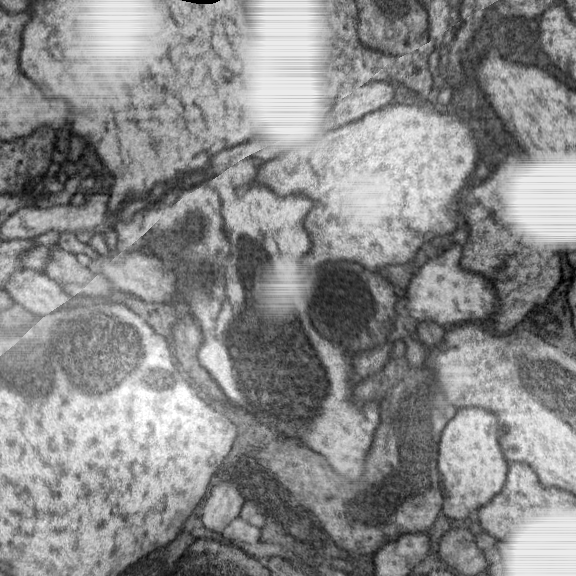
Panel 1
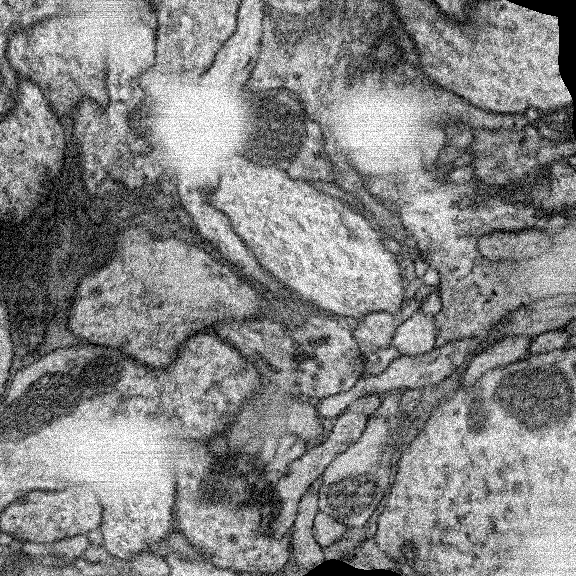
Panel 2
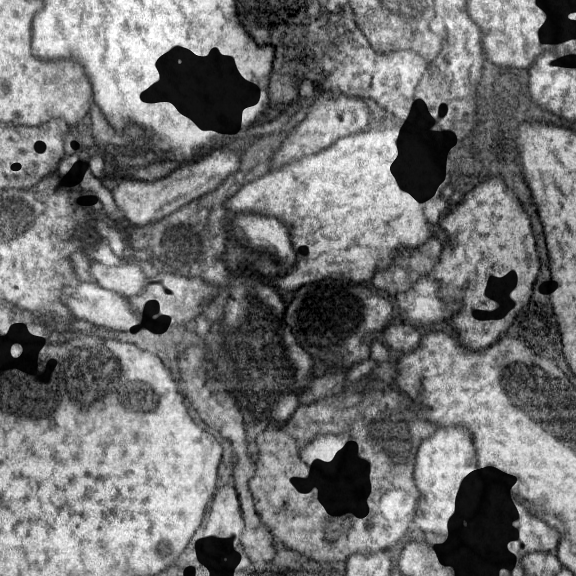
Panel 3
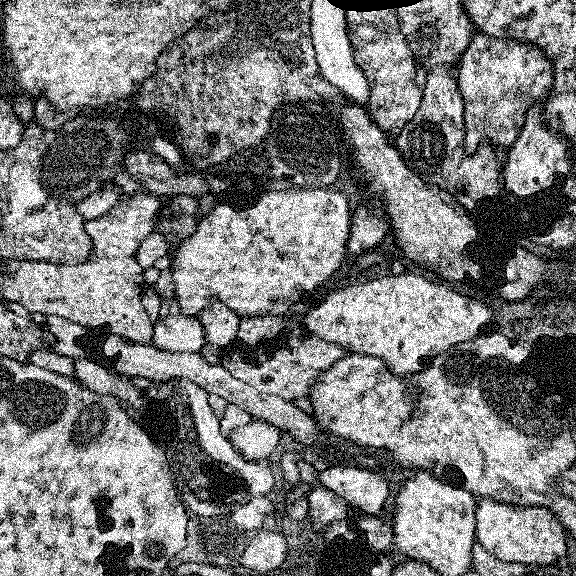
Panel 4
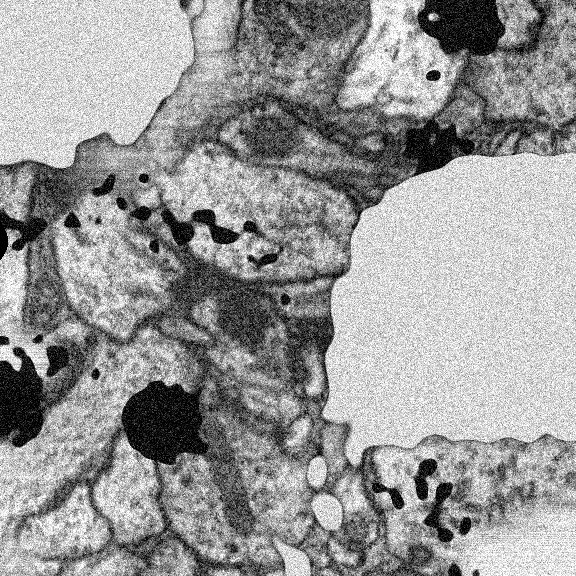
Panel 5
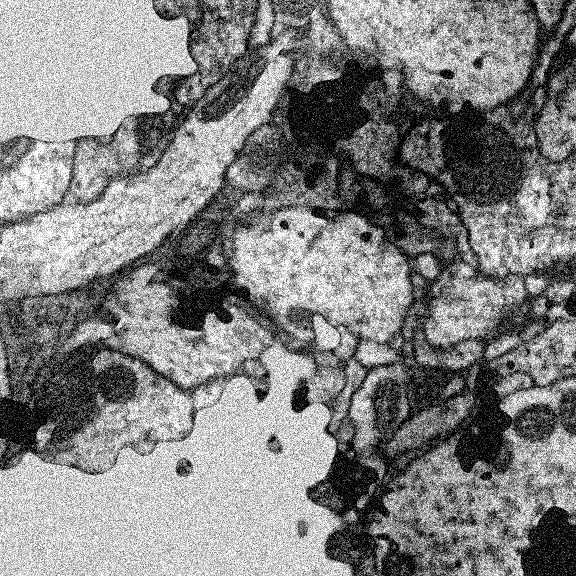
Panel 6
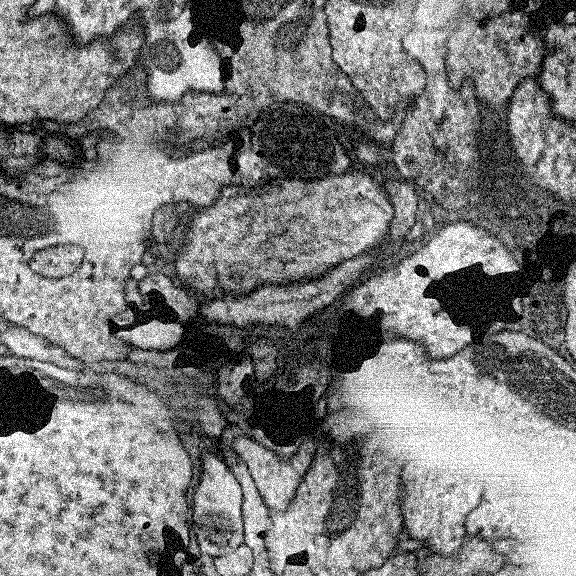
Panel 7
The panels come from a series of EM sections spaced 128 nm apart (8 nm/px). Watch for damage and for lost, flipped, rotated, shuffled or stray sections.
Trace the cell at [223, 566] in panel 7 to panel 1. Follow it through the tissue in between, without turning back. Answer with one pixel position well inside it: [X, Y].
[237, 530]

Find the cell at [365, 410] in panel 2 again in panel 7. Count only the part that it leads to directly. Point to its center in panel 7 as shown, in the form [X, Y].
[236, 375]

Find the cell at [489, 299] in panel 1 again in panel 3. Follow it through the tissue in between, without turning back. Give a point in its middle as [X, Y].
[421, 305]

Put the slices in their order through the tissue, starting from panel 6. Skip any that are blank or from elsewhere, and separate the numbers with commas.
6, 4, 2, 7, 5, 3, 1

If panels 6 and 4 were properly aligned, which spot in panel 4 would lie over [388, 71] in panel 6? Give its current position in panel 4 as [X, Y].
[180, 57]

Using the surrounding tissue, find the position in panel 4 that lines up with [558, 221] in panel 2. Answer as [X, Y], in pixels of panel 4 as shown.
[7, 234]

